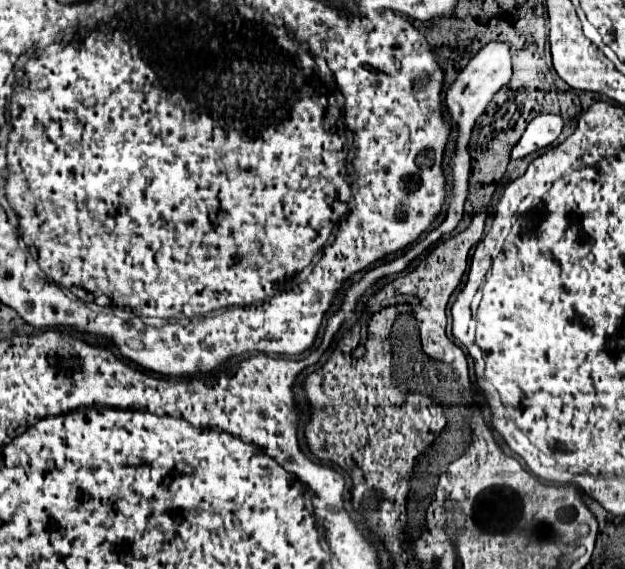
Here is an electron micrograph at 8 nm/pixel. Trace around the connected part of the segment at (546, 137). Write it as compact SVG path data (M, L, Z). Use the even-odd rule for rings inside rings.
M538 115L538 117L534 117L528 123L522 139L514 145L510 159L522 159L522 157L526 157L538 149L552 145L558 139L562 127L564 127L564 123L562 123L560 115Z

